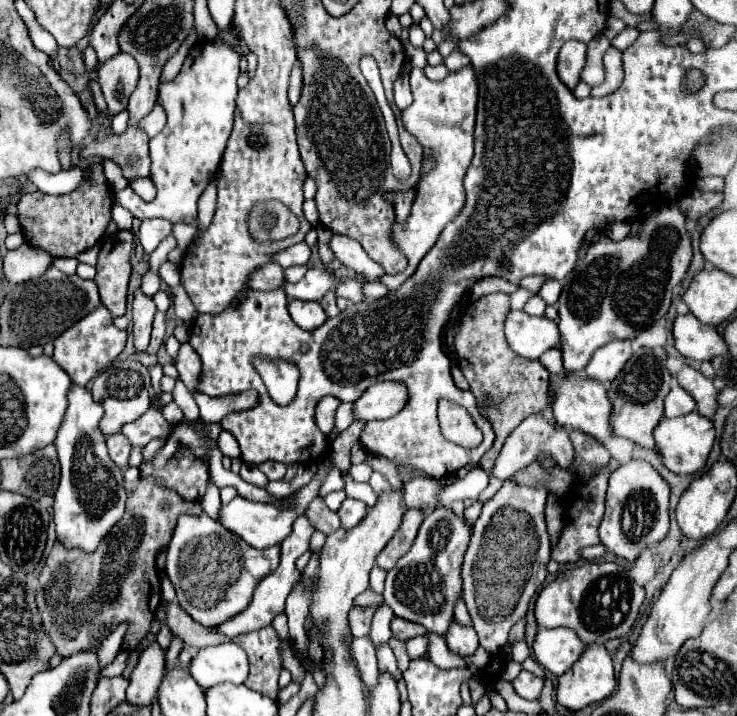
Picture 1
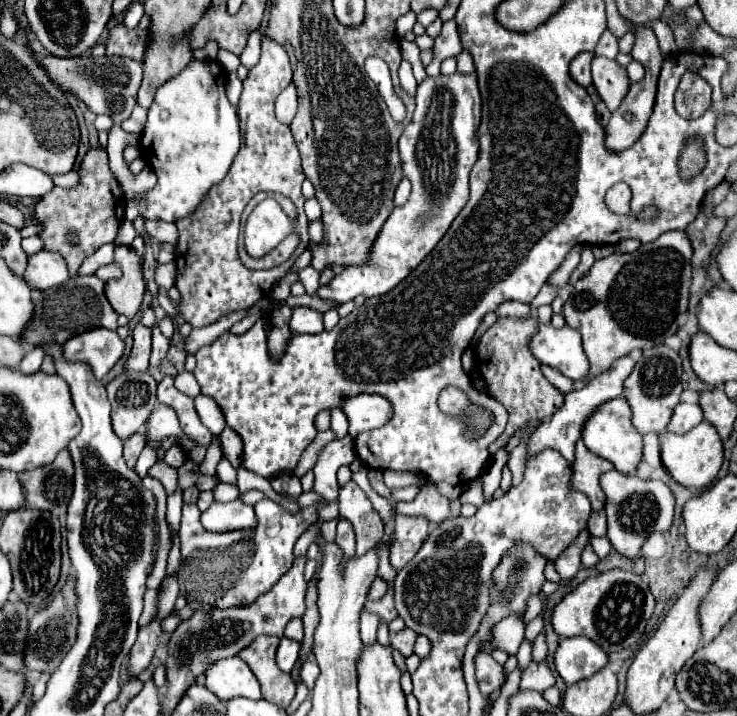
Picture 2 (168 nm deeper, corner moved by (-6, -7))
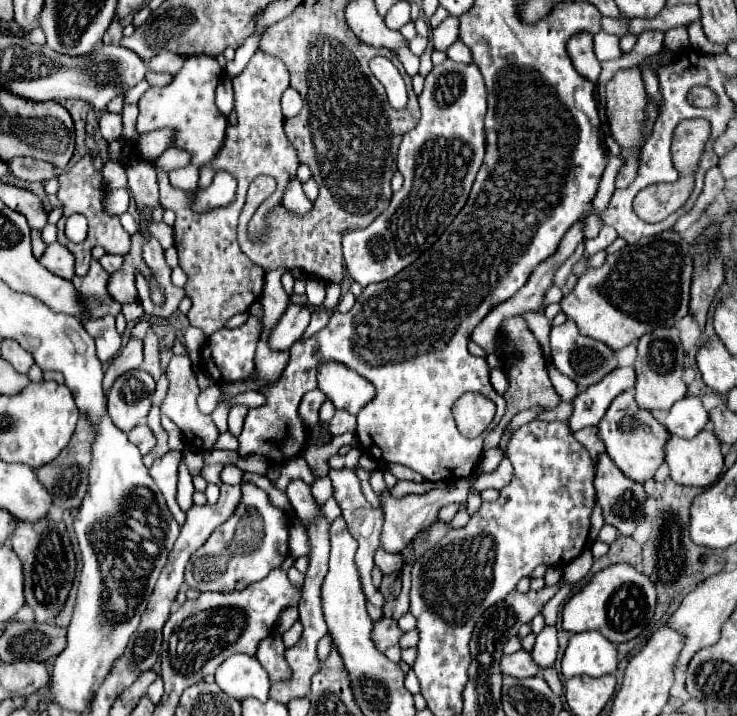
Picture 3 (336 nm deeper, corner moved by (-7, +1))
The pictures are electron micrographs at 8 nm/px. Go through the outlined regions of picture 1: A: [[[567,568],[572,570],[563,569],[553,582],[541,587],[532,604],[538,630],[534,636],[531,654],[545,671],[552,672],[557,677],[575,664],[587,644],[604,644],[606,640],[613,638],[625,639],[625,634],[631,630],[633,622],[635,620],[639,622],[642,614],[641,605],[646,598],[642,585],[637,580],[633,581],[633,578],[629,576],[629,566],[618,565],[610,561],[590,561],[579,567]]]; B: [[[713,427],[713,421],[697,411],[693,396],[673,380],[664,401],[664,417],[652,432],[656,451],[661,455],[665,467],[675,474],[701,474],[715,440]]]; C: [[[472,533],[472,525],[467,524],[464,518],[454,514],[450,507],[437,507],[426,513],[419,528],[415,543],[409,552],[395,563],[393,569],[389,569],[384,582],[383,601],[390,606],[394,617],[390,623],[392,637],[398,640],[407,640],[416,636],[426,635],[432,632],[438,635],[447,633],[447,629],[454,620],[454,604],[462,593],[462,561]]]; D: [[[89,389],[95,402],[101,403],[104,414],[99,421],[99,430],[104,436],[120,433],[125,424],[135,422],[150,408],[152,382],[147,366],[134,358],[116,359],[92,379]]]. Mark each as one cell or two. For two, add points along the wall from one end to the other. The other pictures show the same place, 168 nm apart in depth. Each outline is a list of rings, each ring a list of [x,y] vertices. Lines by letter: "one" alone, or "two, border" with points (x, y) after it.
A: two, border (538, 627), (569, 627), (586, 644)
B: two, border (696, 410), (677, 417), (664, 417)
C: two, border (394, 616), (420, 623), (428, 631)
D: one

